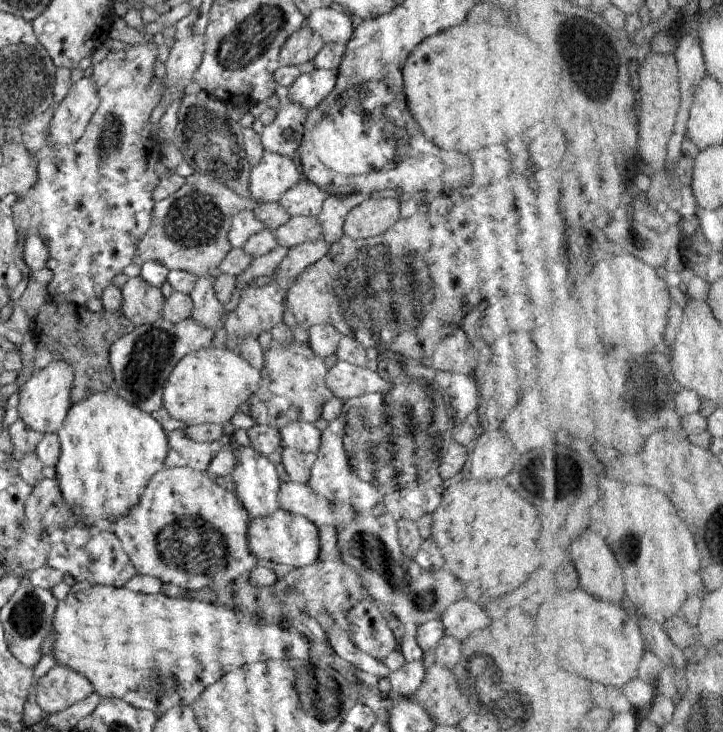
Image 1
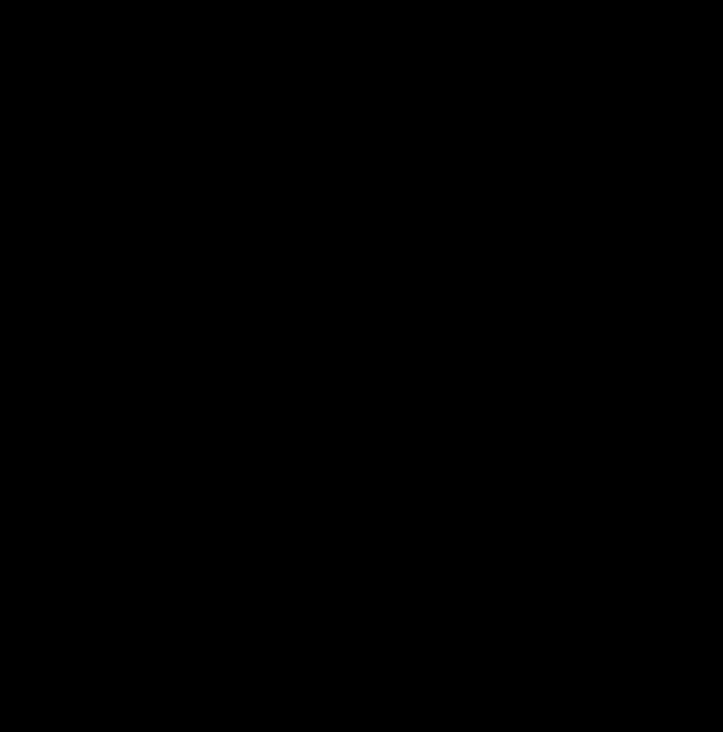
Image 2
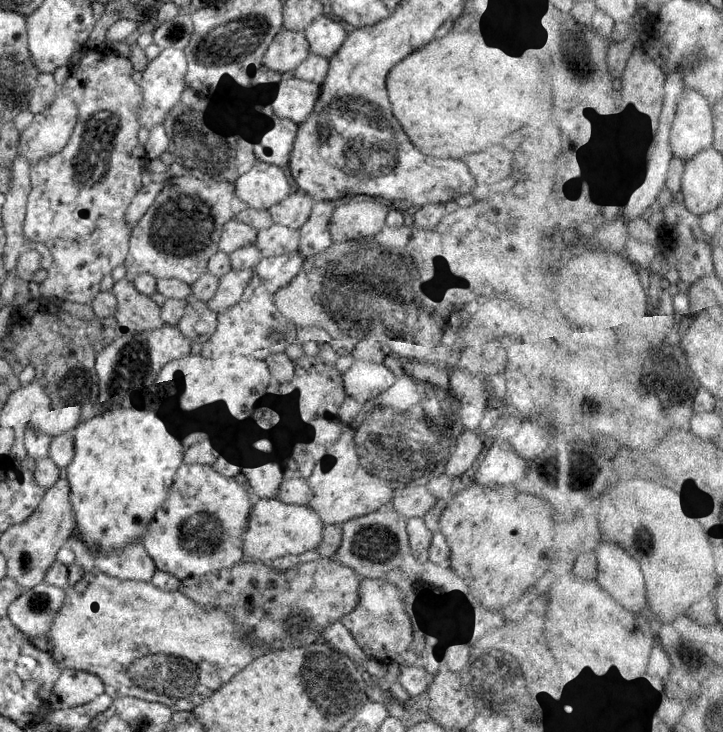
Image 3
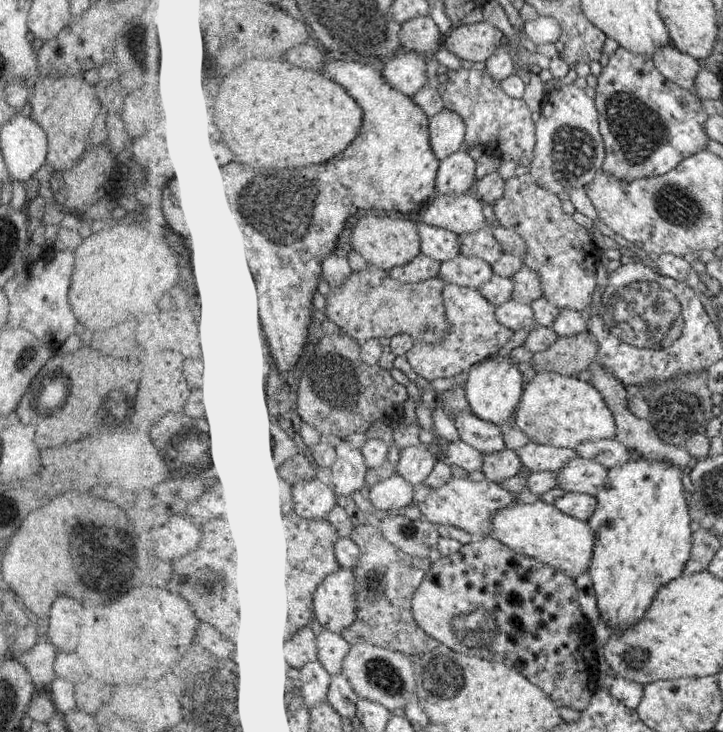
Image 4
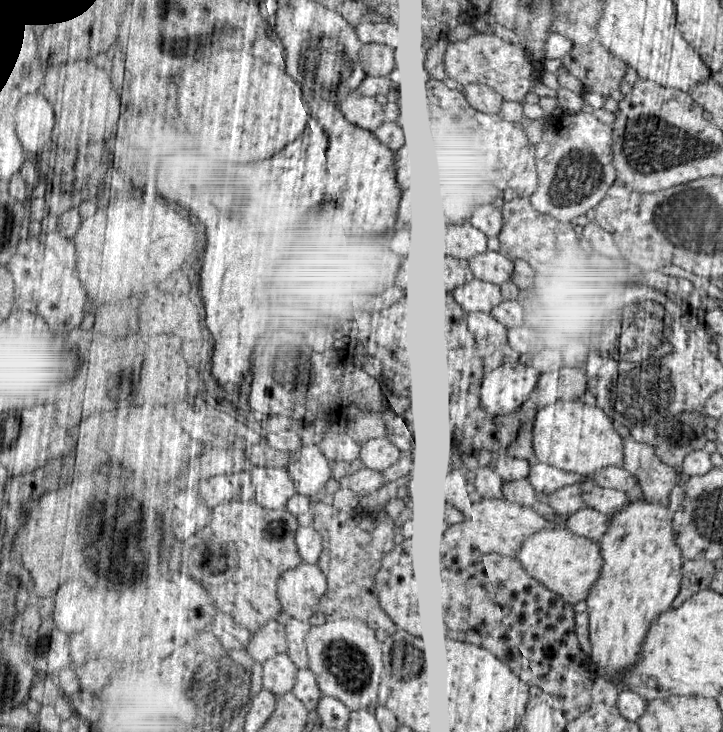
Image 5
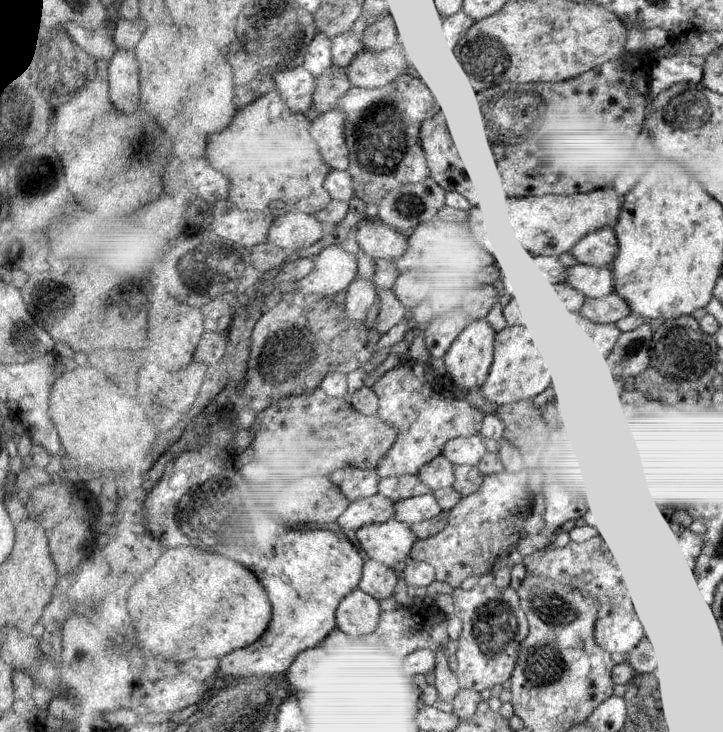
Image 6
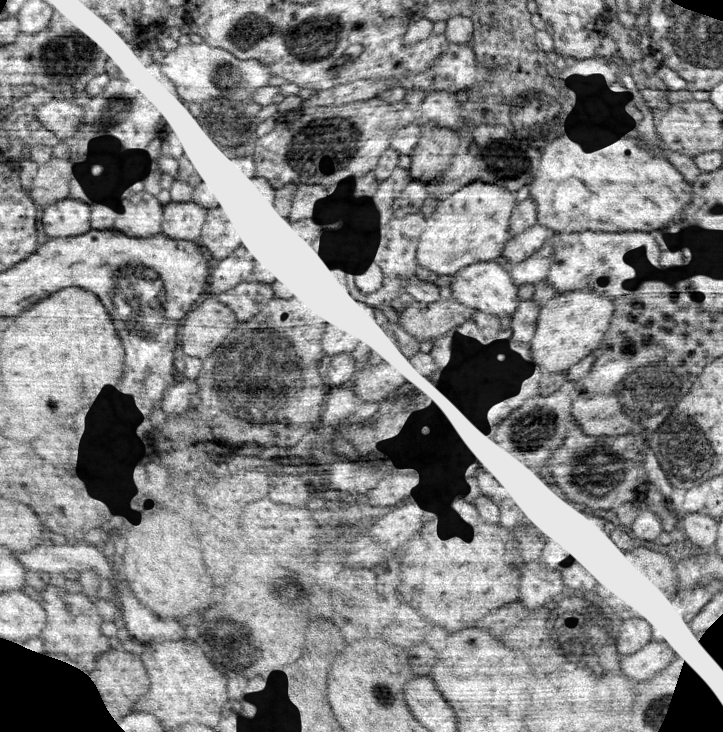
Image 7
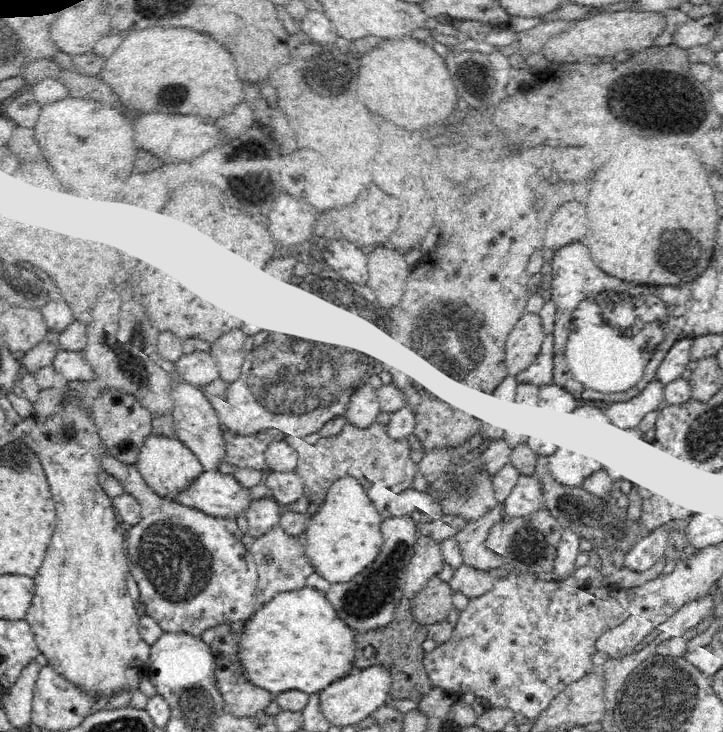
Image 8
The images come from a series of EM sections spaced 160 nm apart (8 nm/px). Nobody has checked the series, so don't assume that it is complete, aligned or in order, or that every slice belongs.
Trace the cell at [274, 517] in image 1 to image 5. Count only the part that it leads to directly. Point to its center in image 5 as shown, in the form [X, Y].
[566, 563]

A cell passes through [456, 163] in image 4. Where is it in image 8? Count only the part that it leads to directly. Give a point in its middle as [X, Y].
[626, 414]

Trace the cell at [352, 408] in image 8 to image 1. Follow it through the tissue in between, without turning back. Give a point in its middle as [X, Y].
[345, 381]

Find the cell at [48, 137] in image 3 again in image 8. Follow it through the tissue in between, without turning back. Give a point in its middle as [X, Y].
[620, 640]

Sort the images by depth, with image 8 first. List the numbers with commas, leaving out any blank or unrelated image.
8, 1, 3, 7, 6, 4, 5

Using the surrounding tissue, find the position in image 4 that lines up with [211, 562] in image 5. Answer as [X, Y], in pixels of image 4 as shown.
[209, 582]

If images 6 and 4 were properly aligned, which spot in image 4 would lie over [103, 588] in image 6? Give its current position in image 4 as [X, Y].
[144, 118]

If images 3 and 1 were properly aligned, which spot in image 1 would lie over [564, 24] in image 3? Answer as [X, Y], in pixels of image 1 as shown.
[579, 21]

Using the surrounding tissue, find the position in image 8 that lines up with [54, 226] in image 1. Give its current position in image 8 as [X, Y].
[510, 675]

